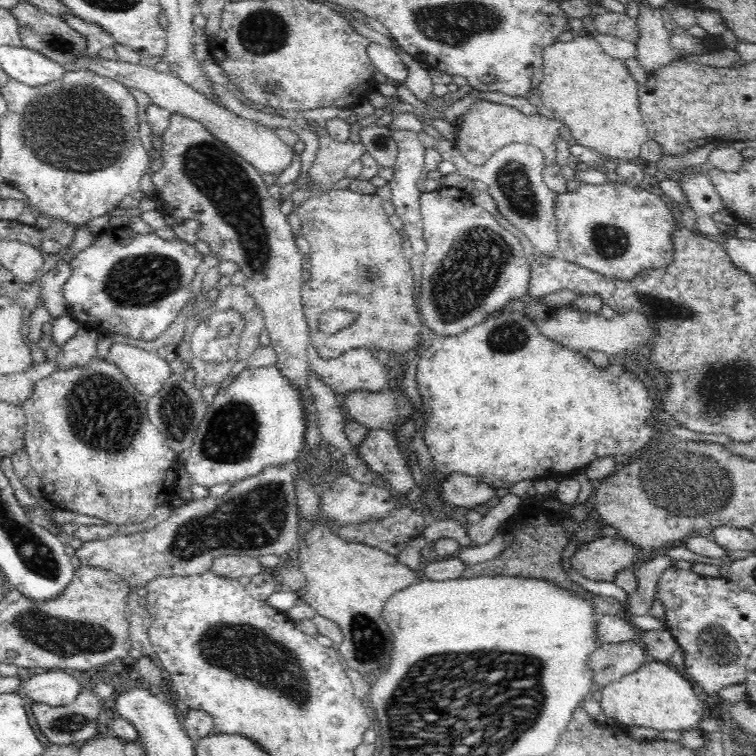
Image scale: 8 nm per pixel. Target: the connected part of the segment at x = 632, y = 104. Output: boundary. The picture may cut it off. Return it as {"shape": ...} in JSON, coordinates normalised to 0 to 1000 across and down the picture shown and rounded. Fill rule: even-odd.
{"shape":[[[767,45],[750,57],[738,53],[735,58],[722,62],[718,66],[718,82],[718,99],[710,120],[718,140],[729,143],[737,156],[751,167],[761,188],[778,193],[812,213],[847,214],[847,196],[852,188],[857,188],[858,177],[847,148],[847,111],[833,99],[825,81],[799,69],[786,49]]]}

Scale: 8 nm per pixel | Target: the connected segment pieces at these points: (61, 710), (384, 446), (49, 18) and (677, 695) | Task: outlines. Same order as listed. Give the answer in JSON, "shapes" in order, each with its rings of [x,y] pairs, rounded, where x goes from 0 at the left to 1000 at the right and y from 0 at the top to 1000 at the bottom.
{"shapes":[[[[119,905],[106,913],[106,918],[93,931],[81,935],[70,935],[62,931],[42,930],[42,944],[48,947],[48,955],[53,960],[54,968],[63,976],[69,984],[95,984],[111,983],[115,979],[124,978],[130,972],[130,944],[135,939],[136,925],[123,914],[123,905]]],[[[487,567],[484,582],[471,594],[491,623],[504,628],[521,648],[540,655],[550,642],[526,587],[529,583],[517,571]]],[[[24,1],[12,15],[25,26],[25,46],[30,61],[71,79],[77,85],[103,85],[115,69],[114,52],[98,40],[82,22],[65,20],[45,5]]],[[[860,873],[840,888],[791,910],[788,921],[804,950],[833,960],[853,960],[868,966],[906,967],[923,963],[931,950],[929,930],[918,915],[915,902],[889,885],[888,877]]]]}

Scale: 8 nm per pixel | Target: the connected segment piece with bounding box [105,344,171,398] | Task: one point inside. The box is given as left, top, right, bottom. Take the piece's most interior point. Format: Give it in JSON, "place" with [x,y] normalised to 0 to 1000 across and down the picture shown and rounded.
{"place":[193,489]}

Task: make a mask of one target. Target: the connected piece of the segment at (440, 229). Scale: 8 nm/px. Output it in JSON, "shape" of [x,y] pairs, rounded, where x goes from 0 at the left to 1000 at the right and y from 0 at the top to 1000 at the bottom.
{"shape":[[[586,246],[570,254],[558,254],[556,275],[565,332],[558,349],[557,389],[550,405],[561,431],[578,444],[604,444],[638,429],[653,411],[669,407],[676,397],[697,394],[702,352],[693,339],[690,320],[664,300],[651,282],[632,272],[622,255],[608,246]]]}

